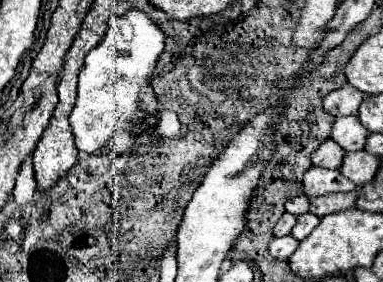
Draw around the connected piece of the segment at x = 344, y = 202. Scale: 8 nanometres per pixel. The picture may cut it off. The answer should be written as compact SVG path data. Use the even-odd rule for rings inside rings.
M357 190L347 192L347 194L327 194L327 196L319 196L311 200L309 212L323 218L327 214L335 214L341 210L349 210L355 206L355 198L357 198Z

